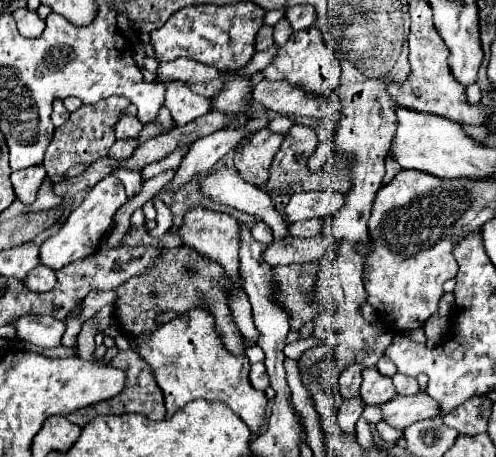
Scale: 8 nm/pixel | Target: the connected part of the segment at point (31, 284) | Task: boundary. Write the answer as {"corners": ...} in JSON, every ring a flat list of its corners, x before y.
{"corners":[[37,266,25,278,25,286,33,292,49,292,49,290,53,290,55,284,57,284,57,276,53,270,49,270,49,266]]}

